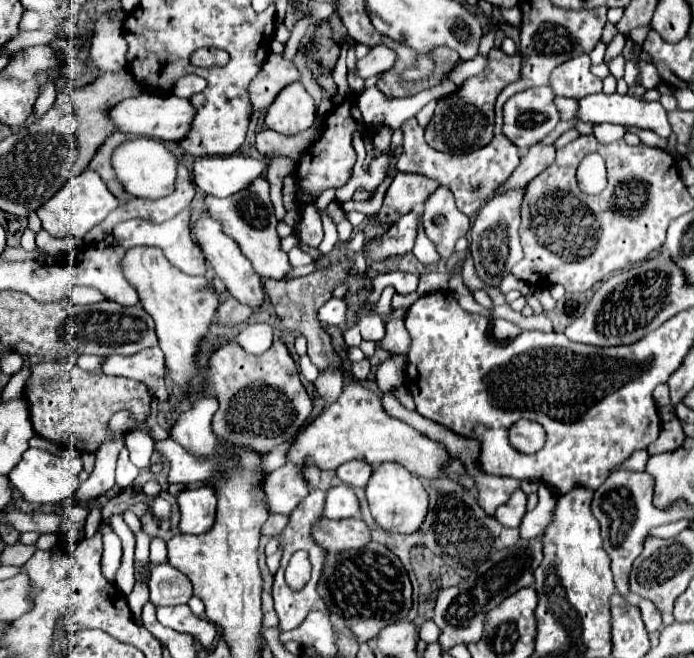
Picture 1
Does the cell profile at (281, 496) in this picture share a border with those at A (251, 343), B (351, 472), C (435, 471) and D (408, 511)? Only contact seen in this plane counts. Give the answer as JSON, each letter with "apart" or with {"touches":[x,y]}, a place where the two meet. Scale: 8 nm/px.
{"A":"apart","B":"apart","C":{"touches":[296,463]},"D":"apart"}

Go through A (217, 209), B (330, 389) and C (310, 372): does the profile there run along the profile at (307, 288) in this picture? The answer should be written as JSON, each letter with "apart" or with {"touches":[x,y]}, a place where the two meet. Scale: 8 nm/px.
{"A":{"touches":[274,278]},"B":{"touches":[328,366]},"C":{"touches":[312,362]}}

